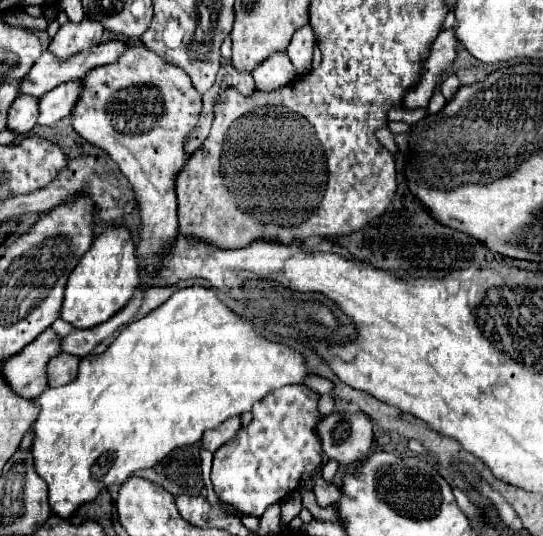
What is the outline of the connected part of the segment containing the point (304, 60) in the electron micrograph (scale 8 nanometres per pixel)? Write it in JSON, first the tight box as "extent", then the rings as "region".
{"extent":[288,26,316,74],"region":[[[304,26],[294,34],[294,38],[288,46],[288,58],[292,60],[298,74],[304,74],[310,70],[314,44],[316,44],[316,38],[314,38],[314,32],[310,26]]]}

